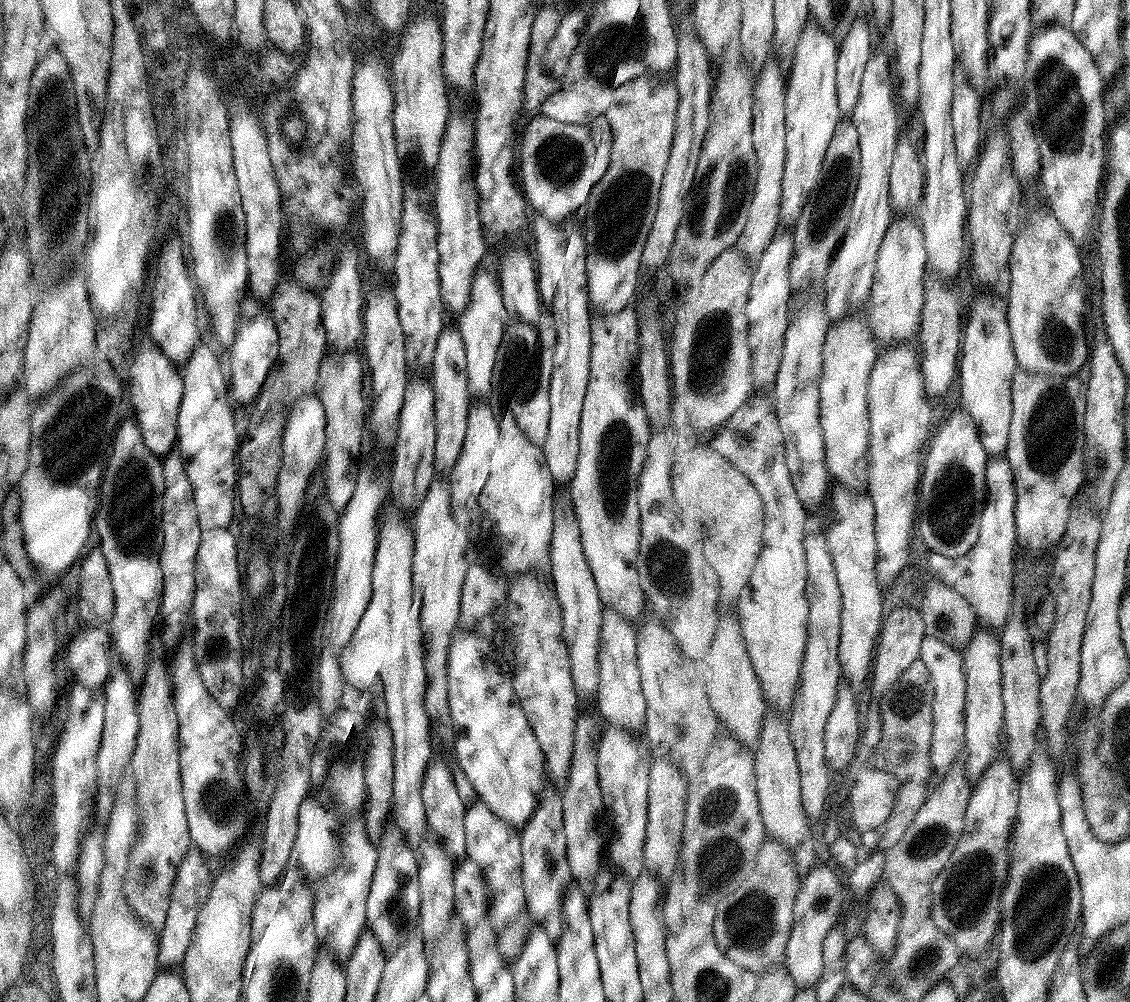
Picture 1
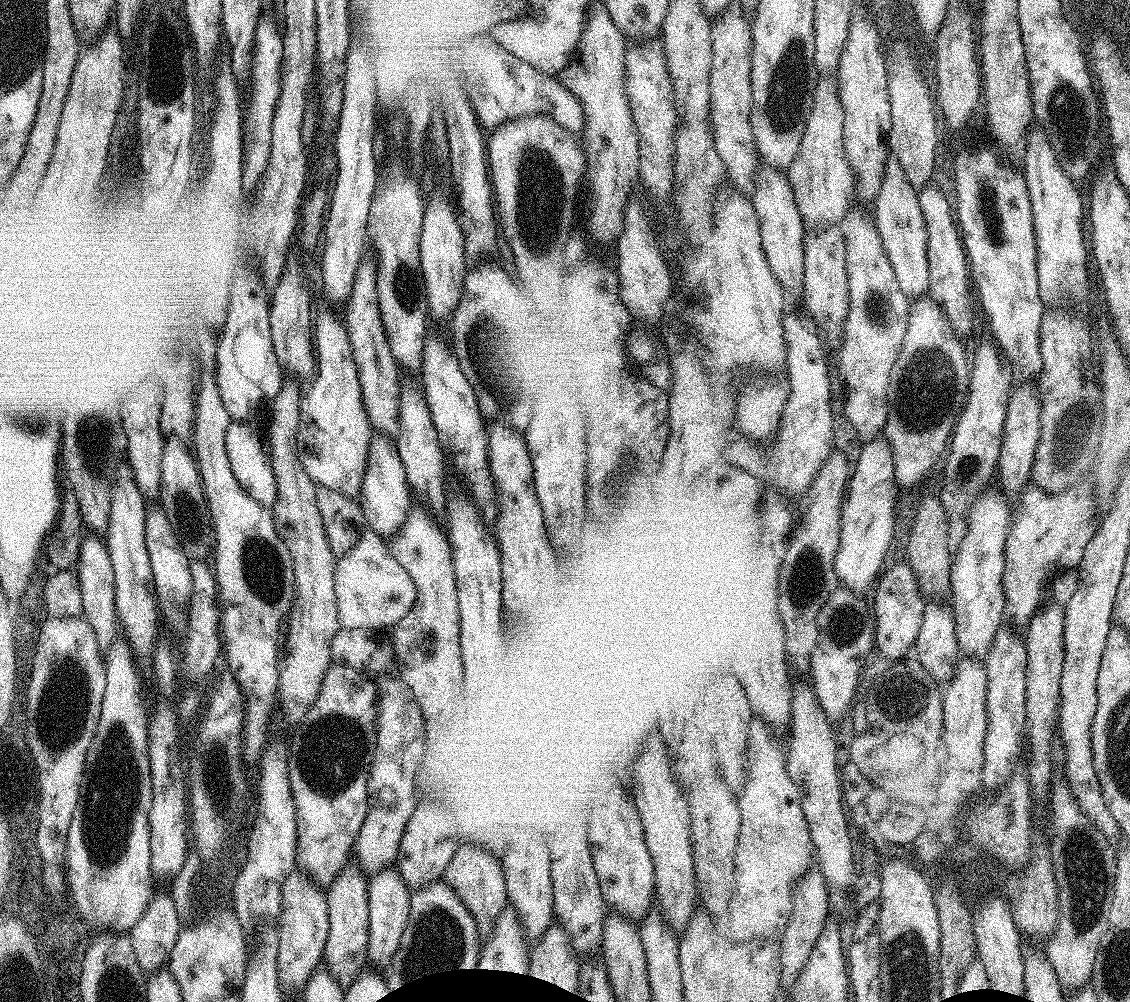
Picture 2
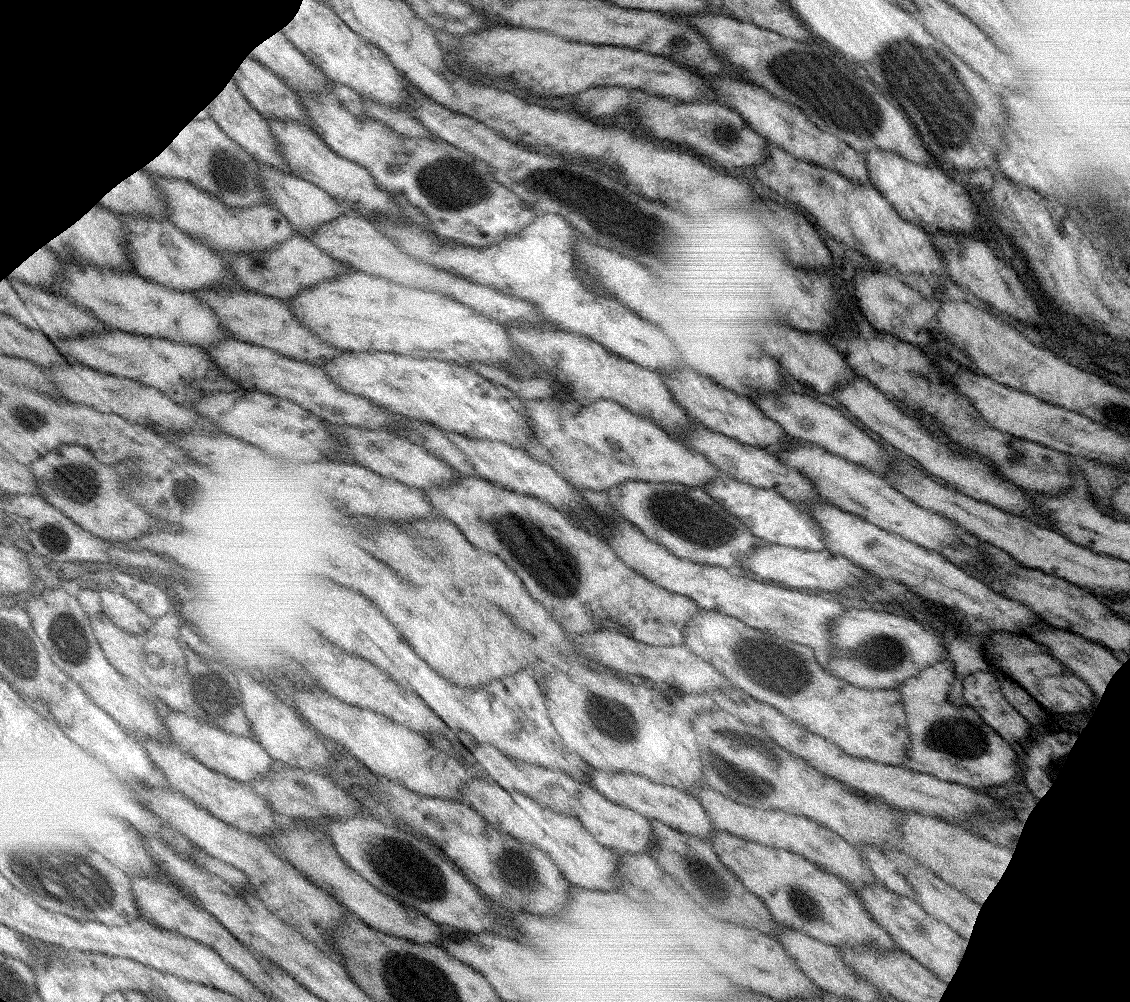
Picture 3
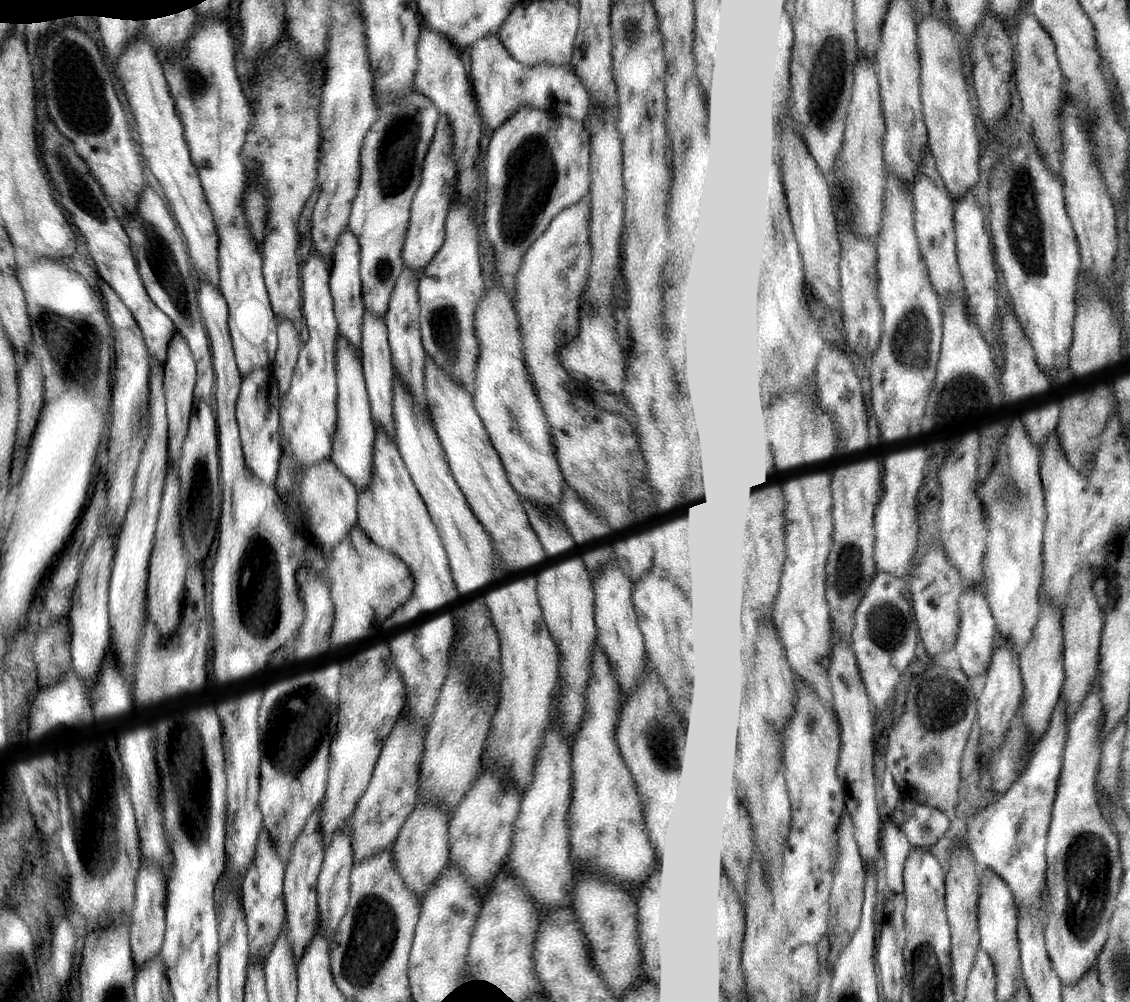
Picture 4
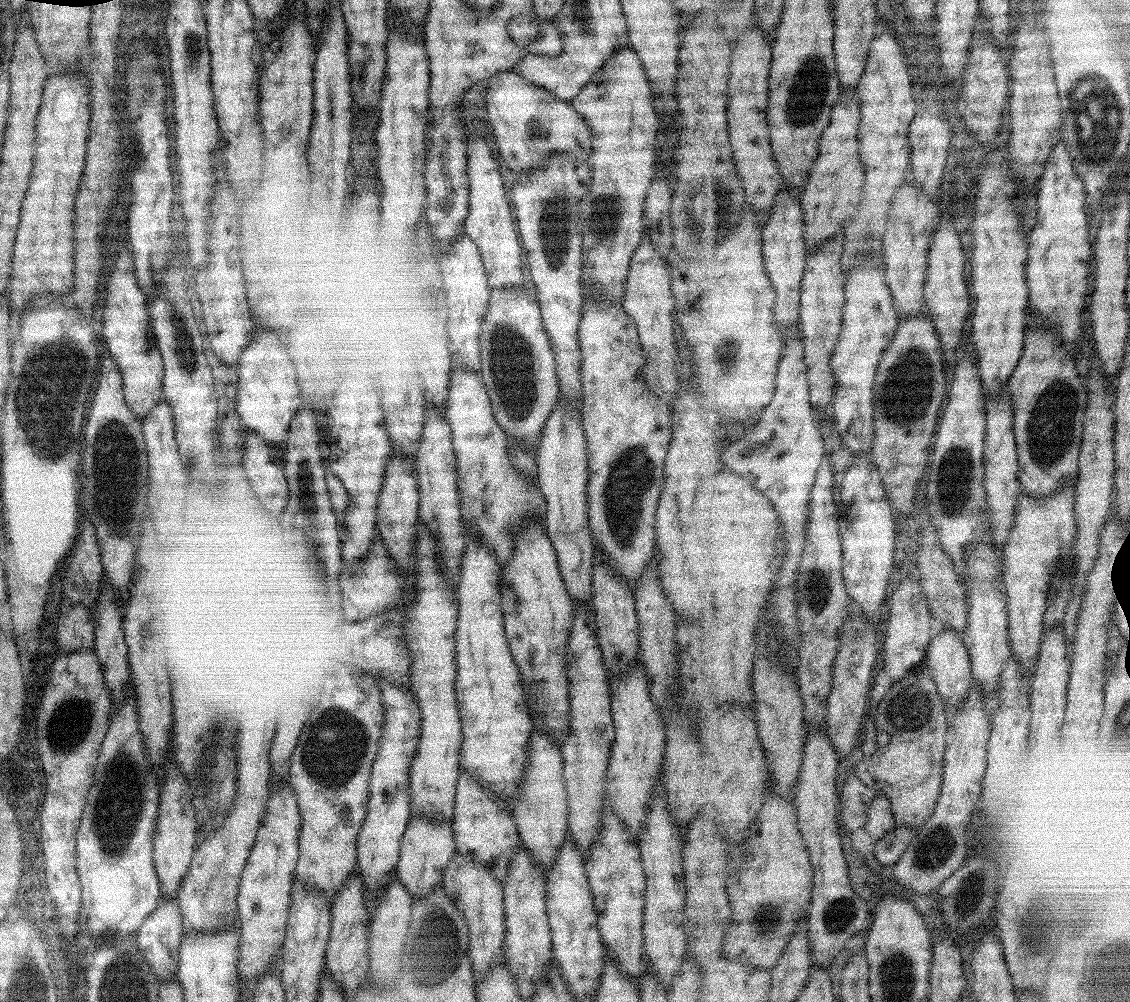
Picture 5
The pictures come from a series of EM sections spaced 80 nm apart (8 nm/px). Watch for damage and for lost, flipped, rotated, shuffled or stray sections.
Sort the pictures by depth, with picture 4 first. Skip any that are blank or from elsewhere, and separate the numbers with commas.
4, 2, 5, 3, 1

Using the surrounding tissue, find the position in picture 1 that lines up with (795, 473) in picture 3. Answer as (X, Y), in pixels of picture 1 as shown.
(432, 312)

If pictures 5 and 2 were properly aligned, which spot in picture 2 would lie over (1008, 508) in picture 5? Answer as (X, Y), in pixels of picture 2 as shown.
(1017, 516)

